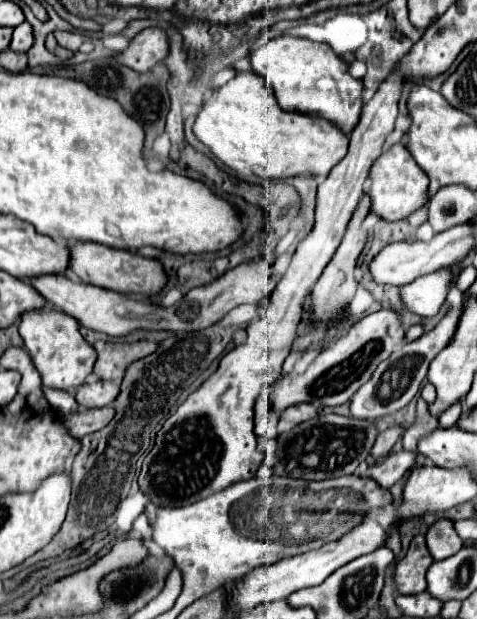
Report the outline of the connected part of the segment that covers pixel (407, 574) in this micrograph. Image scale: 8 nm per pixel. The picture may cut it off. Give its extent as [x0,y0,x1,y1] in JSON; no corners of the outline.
[395,534,433,594]

